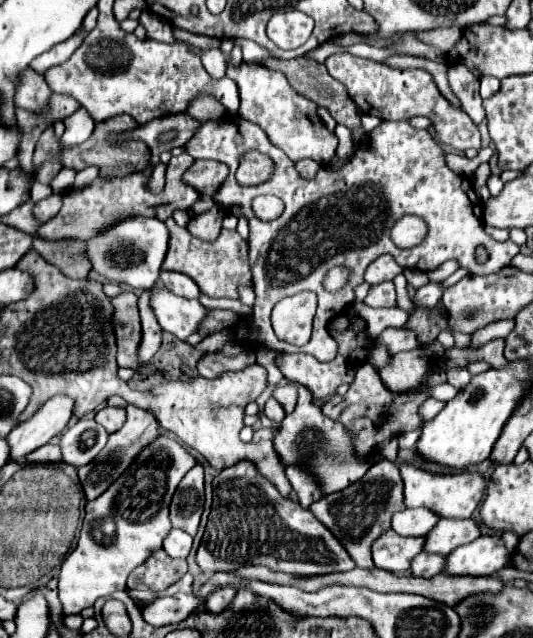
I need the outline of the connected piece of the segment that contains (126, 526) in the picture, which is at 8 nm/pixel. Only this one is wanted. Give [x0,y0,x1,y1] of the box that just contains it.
[59,434,197,616]

